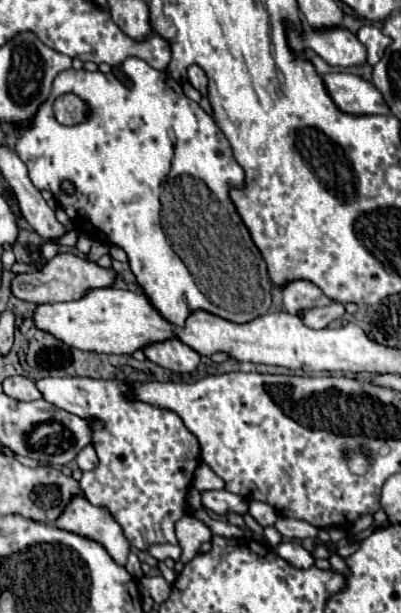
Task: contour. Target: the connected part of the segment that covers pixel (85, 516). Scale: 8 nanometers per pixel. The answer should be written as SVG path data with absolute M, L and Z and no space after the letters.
M73 497L71 505L67 505L55 525L59 529L97 541L105 547L105 551L117 565L125 567L129 543L123 537L123 531L119 529L117 521L105 509L95 509L95 505L91 505L85 497Z

